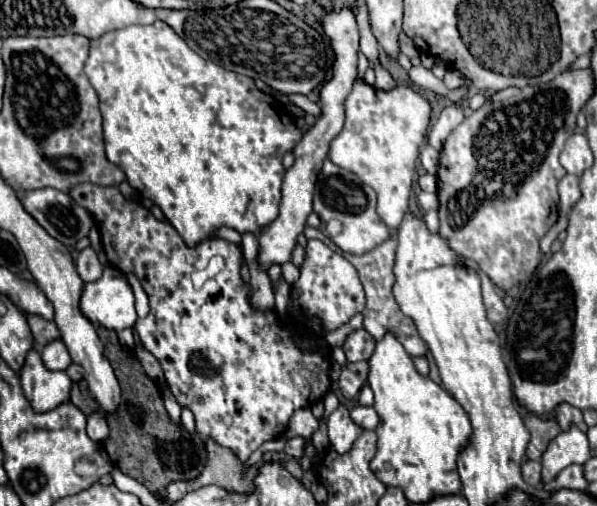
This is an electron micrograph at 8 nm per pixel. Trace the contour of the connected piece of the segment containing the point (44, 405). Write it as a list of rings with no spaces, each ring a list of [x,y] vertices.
[[[33,348],[21,368],[21,386],[33,410],[47,412],[69,400],[71,378],[63,370],[47,370],[39,352]]]

